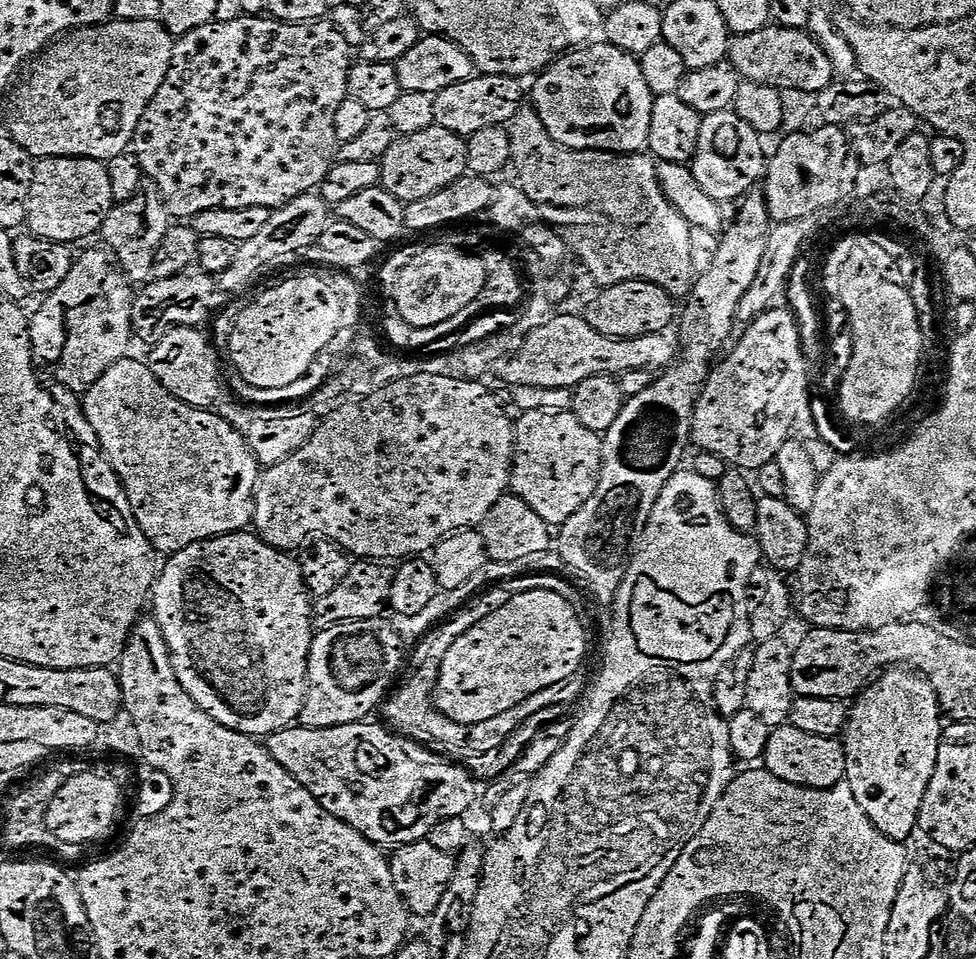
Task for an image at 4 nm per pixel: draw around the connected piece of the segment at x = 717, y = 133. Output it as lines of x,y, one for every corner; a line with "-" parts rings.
734,110
707,113
700,122
698,150
690,165
692,176
695,177
700,189
712,200
717,202
739,201
748,196
767,177
770,152
769,149
764,149
764,144
766,144
765,137
761,136
758,130
754,130
754,126
742,122
742,118
738,118

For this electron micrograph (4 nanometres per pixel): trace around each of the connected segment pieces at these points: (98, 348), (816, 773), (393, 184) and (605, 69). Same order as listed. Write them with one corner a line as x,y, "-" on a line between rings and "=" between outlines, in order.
98,246
77,255
69,274
49,292
46,300
36,312
30,316
30,331
33,349
37,352
56,353
60,344
60,365
56,368
56,380
64,388
83,394
88,391
110,366
129,355
128,347
132,344
132,300
134,304
134,288
129,278
115,262
113,255
107,249
=
787,722
781,724
781,728
773,727
768,733
766,750
762,757
762,764
767,772
774,778
780,778
782,782
790,782
799,788
833,788
835,784
845,783
848,774
848,759
844,753
843,743
839,739
818,734
806,734
806,730
798,730
=
435,126
389,143
379,161
380,184
397,200
407,202
426,198
460,180
468,172
467,139
=
611,43
594,45
592,47
582,47
579,50
571,51
569,54
560,56
559,59
553,61
545,70
541,71
535,77
536,85
530,88
530,104
536,109
540,115
540,121
545,130
550,134
550,138
554,138
554,142
558,142
564,148
573,148
579,152
618,152
621,154
640,154
648,147
648,139
650,138
650,114
652,113
653,94
650,86
646,82
646,78
642,74
642,66
639,59
631,56
629,52
618,50

